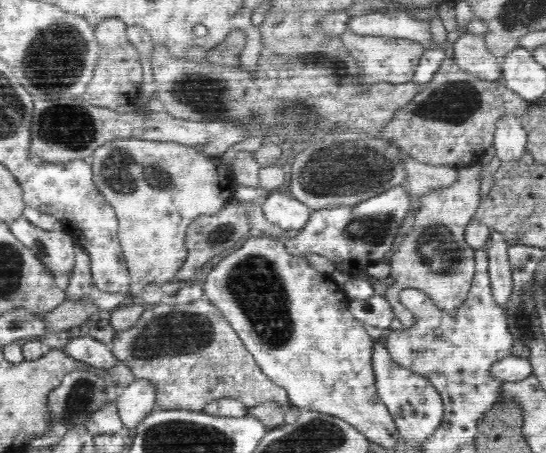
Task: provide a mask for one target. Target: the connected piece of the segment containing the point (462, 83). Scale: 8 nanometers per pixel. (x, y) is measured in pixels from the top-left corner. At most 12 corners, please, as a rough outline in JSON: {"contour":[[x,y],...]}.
{"contour":[[445,59],[381,135],[409,157],[480,162],[529,102]]}

